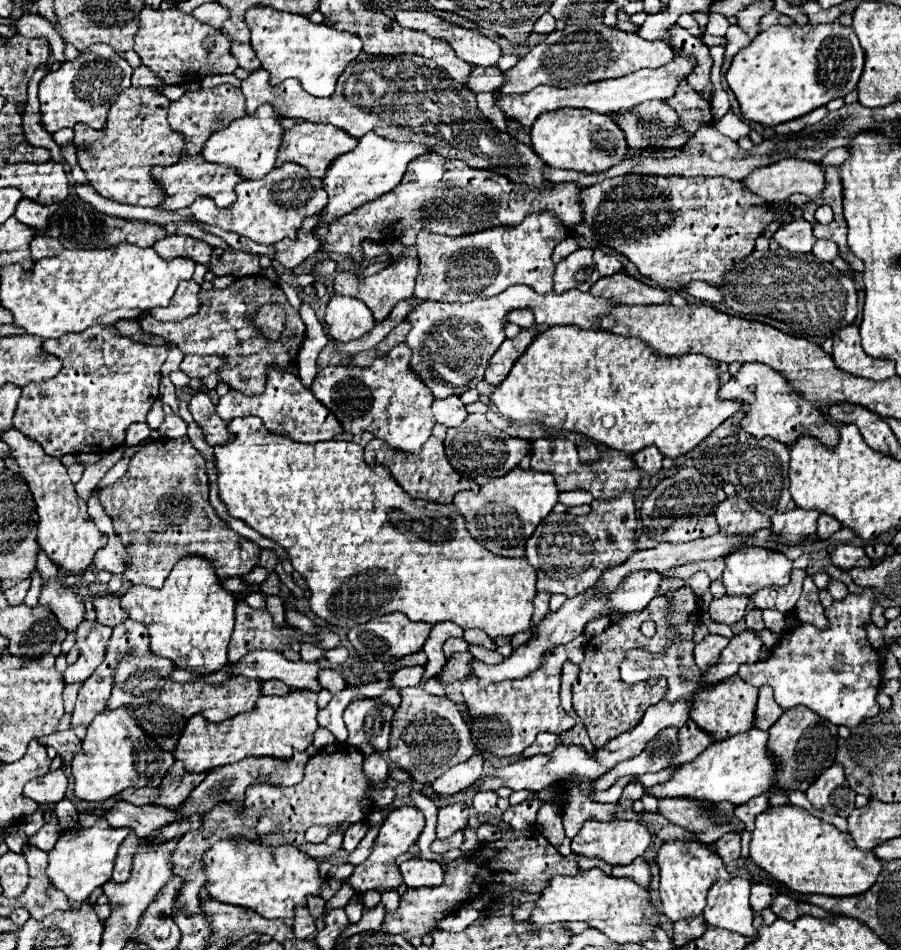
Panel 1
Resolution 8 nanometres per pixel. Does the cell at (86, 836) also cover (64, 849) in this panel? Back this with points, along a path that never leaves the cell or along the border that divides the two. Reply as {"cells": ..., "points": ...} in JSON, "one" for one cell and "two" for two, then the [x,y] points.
{"cells":"one","points":[[75,845]]}

